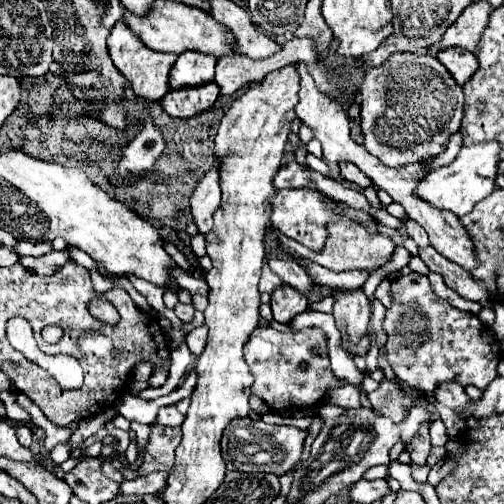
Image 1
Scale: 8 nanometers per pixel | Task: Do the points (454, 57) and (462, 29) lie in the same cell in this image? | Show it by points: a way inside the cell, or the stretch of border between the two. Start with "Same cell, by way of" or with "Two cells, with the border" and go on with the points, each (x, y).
Two cells, with the border (437, 57), (438, 53), (441, 53), (443, 50), (448, 50), (452, 47), (459, 47), (468, 50), (470, 53), (472, 53)

